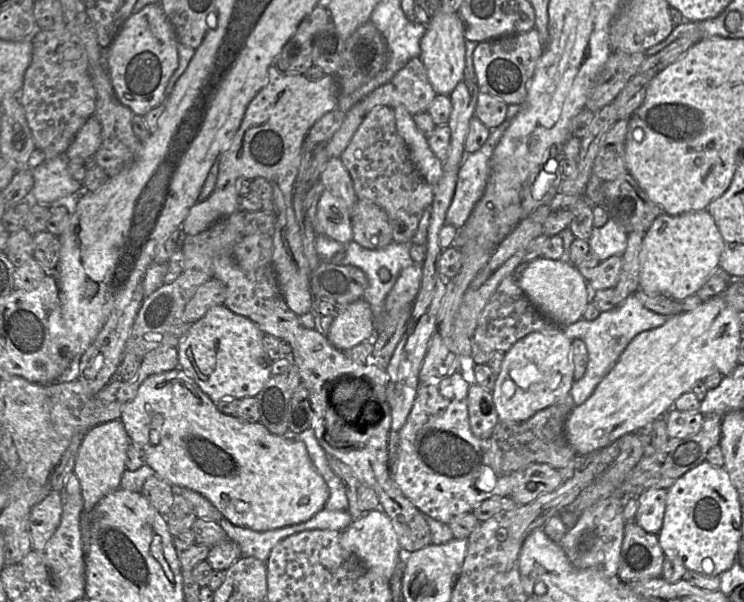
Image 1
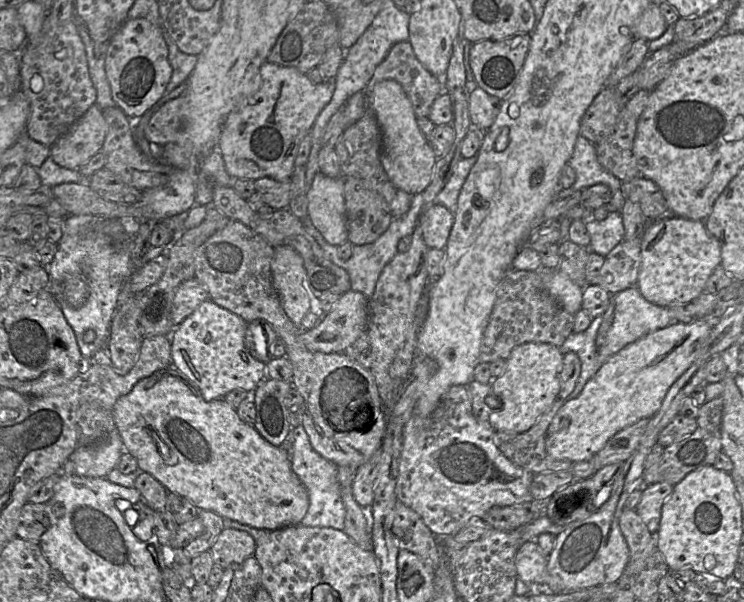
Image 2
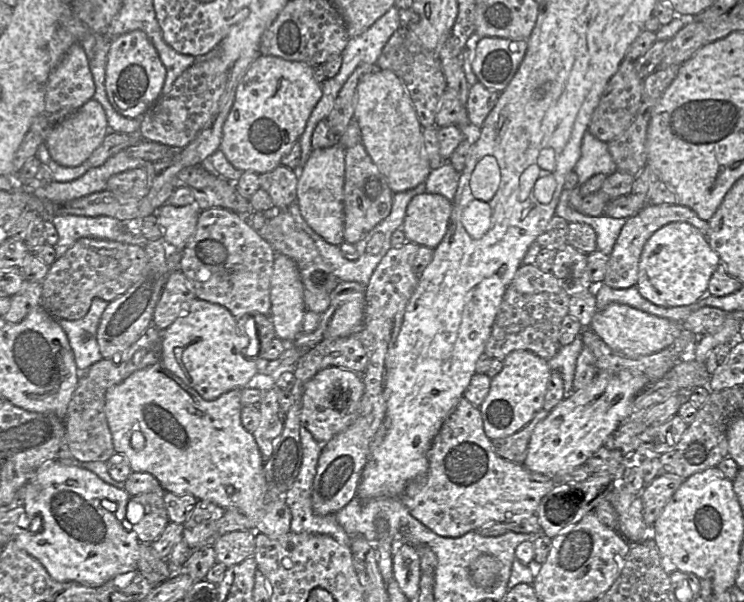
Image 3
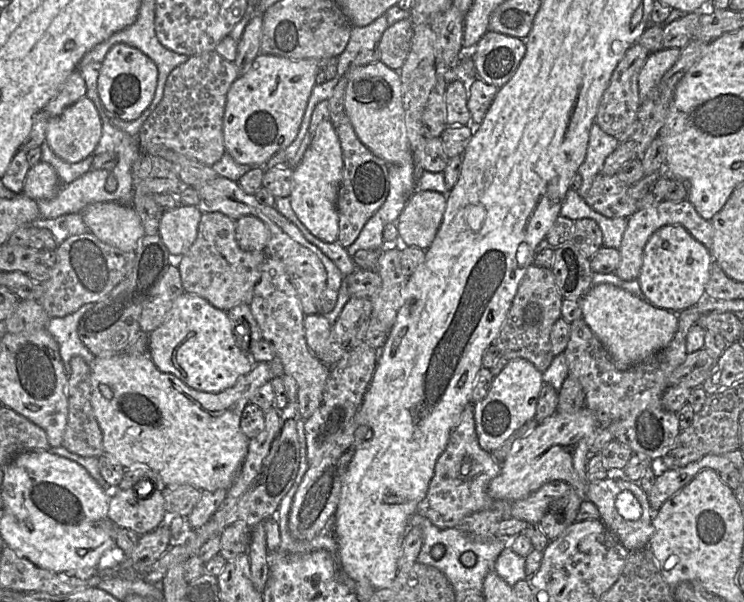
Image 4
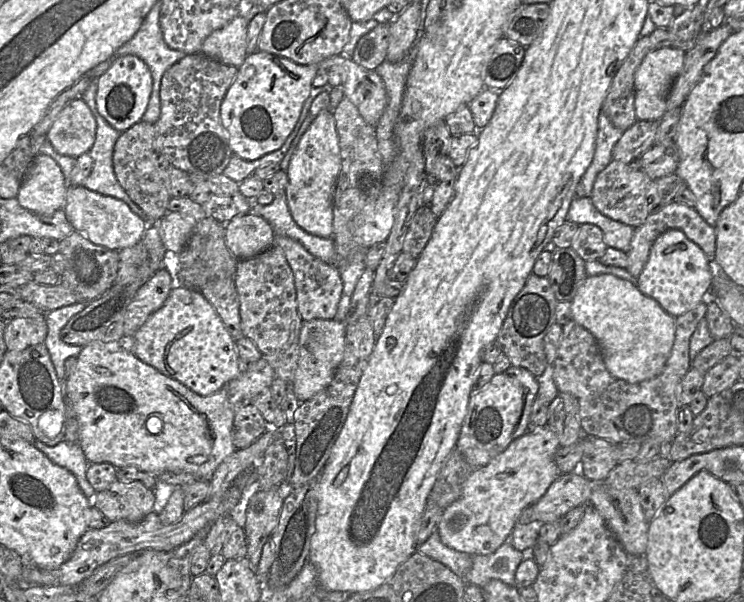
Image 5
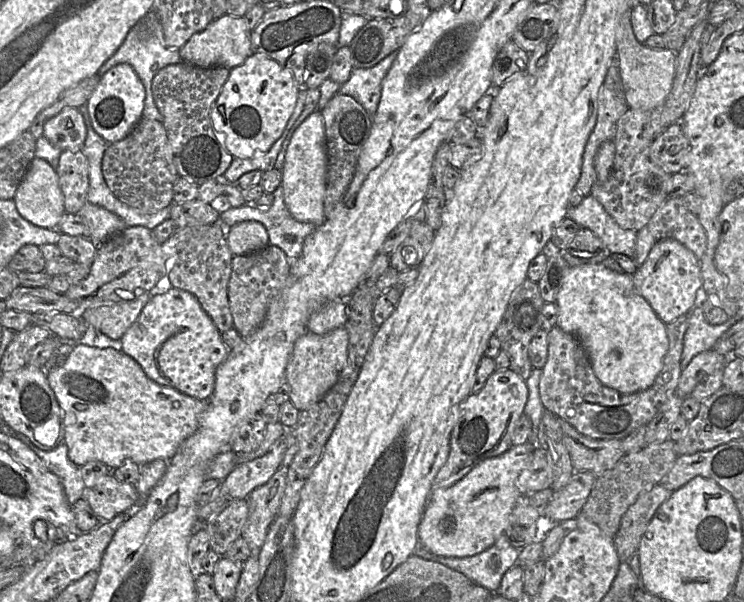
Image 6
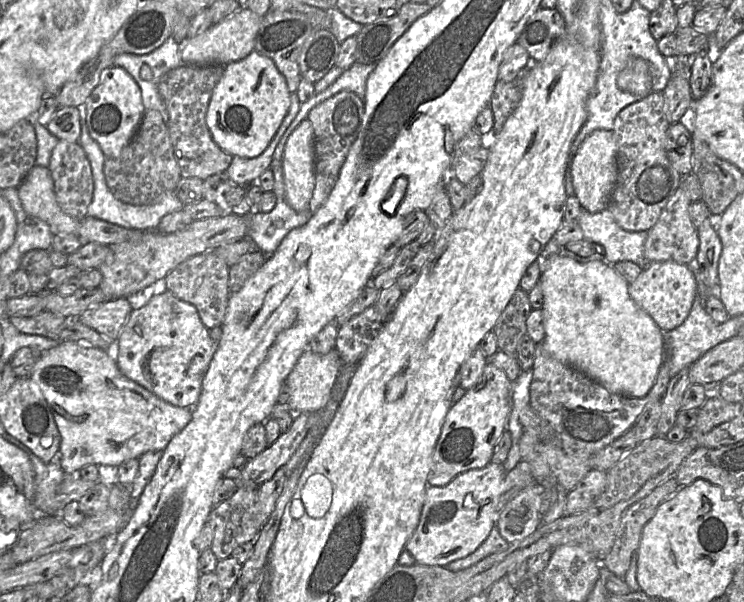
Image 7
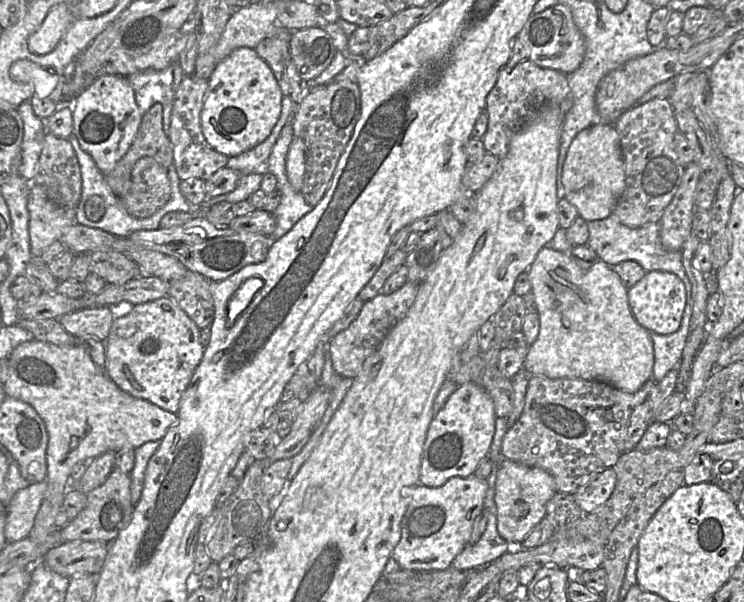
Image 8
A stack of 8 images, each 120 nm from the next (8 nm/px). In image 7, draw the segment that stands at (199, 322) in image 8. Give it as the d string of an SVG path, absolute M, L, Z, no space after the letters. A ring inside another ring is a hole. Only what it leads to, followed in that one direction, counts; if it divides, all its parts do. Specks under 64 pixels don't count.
M208 250L188 258L168 273L165 278L166 291L194 305L208 329L220 327L225 319L230 298L229 270L230 267L215 250Z

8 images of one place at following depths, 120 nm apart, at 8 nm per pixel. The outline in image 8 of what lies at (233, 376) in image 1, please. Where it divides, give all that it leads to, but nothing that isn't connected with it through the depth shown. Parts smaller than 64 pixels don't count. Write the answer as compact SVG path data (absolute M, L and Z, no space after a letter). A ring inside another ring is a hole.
M169 296L140 304L130 304L117 313L105 341L105 370L123 391L147 400L171 413L178 412L181 397L200 364L205 348L200 342L200 328Z

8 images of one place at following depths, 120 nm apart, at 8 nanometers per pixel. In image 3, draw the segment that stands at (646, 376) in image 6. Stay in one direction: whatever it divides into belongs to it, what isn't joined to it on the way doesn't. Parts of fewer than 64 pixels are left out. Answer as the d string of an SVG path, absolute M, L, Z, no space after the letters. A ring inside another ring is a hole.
M615 302L598 310L589 327L608 347L625 357L639 357L665 349L672 345L683 329L682 322L674 322Z

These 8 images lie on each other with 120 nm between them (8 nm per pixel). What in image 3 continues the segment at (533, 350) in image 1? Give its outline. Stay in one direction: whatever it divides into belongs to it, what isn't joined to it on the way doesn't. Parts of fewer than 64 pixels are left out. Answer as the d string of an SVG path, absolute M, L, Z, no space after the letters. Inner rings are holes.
M515 350L503 360L502 370L491 379L490 390L479 406L486 436L505 438L524 428L543 409L549 377L548 361L528 350Z

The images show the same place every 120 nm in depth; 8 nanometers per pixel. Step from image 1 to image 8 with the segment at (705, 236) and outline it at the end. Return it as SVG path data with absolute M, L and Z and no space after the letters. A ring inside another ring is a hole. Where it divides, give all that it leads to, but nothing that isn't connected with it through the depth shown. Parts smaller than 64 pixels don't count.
M664 271L646 272L644 277L627 291L628 303L635 320L649 332L670 335L681 324L686 305L686 291L682 280Z

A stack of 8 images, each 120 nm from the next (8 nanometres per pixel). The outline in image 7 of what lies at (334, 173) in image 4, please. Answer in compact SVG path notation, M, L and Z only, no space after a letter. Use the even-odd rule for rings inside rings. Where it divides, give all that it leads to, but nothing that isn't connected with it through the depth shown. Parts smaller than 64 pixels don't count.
M303 120L290 135L282 159L286 200L297 212L310 209L310 200L315 188L314 130L310 120Z

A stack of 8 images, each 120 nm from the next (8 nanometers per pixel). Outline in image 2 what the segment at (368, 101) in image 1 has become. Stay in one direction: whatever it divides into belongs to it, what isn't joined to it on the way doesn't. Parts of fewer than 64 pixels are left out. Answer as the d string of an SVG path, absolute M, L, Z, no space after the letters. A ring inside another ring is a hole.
M409 40L398 42L393 45L385 59L377 66L372 78L363 91L366 95L366 99L373 87L383 80L394 80L402 86L413 105L417 119L429 117L434 101L444 91L443 81L434 76L421 64Z

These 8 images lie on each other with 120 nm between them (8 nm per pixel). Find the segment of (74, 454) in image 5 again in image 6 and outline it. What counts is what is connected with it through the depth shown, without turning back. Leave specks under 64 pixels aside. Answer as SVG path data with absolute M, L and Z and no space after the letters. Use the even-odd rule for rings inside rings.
M10 428L7 430L7 434L8 433L27 444L43 461L45 466L59 478L63 486L66 499L70 505L80 498L84 498L86 485L81 475L82 466L74 464L69 459L68 447L64 442L59 444L53 450L44 451L36 447L24 434L18 433Z

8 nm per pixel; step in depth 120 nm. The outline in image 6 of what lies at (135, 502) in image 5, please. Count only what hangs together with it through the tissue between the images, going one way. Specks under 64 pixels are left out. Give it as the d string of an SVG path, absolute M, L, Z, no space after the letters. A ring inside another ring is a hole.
M109 475L93 487L86 487L84 498L102 520L108 521L127 512L137 501L138 492L134 484Z

